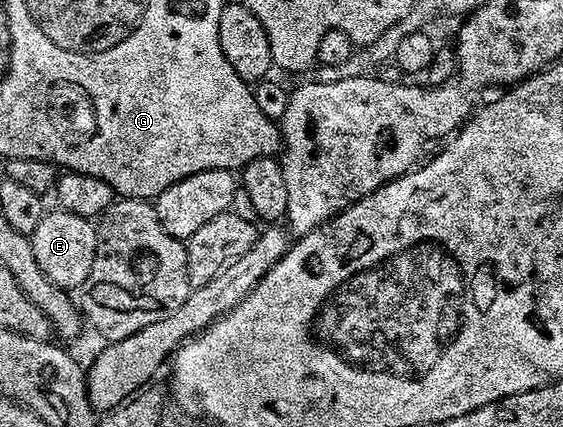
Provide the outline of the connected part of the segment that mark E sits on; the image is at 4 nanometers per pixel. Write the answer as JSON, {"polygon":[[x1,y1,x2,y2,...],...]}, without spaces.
{"polygon":[[64,210,56,211,48,211,41,226,37,226,37,230,29,238,33,246,33,254,37,258,37,266,41,266,43,273,58,288,78,290,85,282,85,278,89,278,89,274,97,268,95,259,99,241,97,228,90,219]]}

